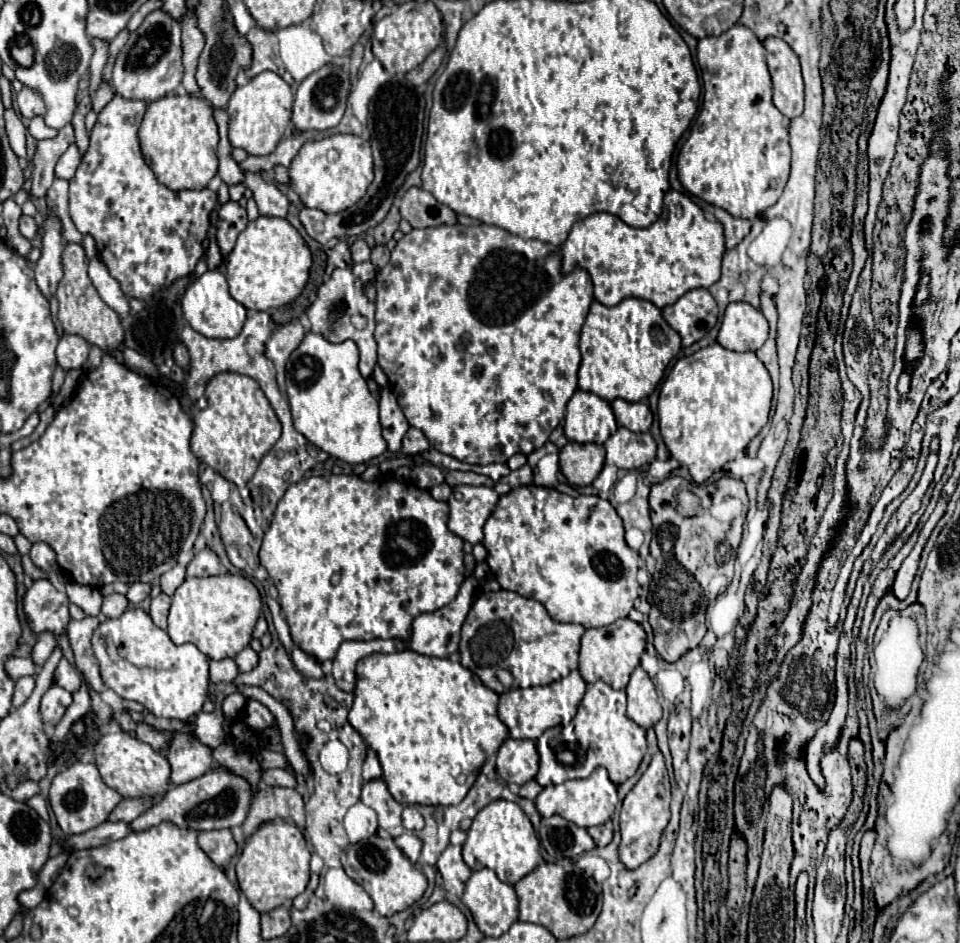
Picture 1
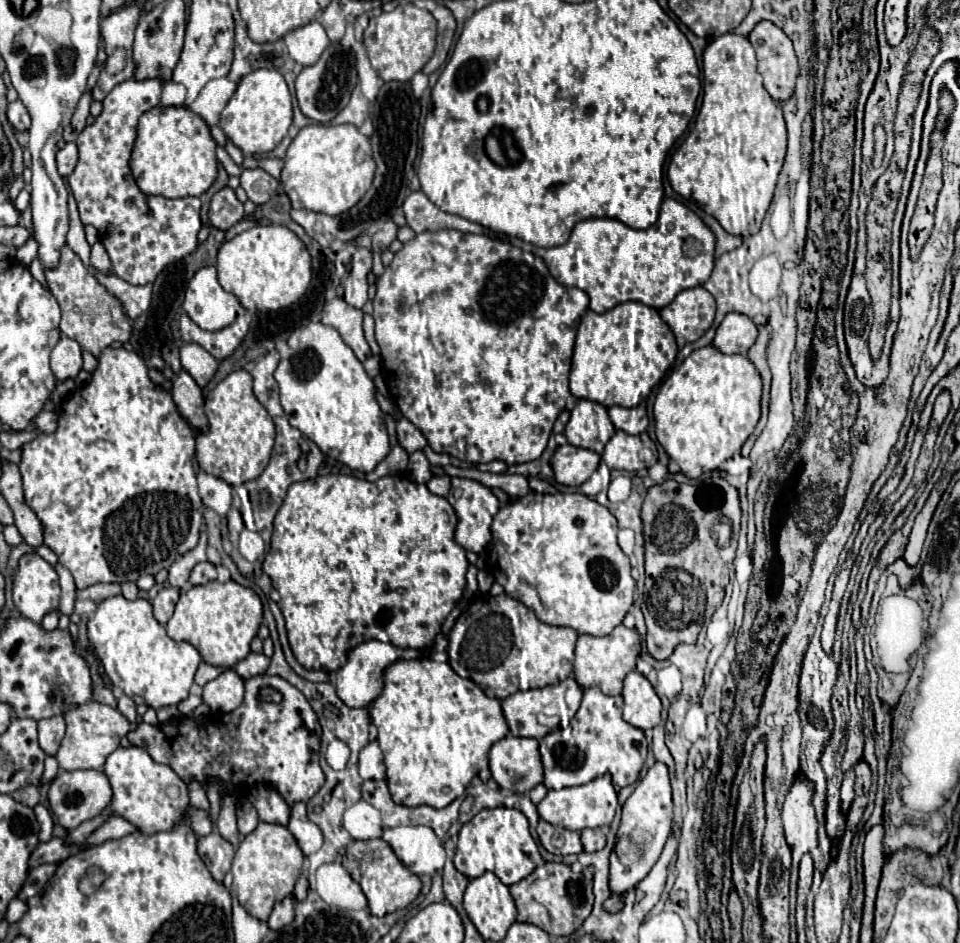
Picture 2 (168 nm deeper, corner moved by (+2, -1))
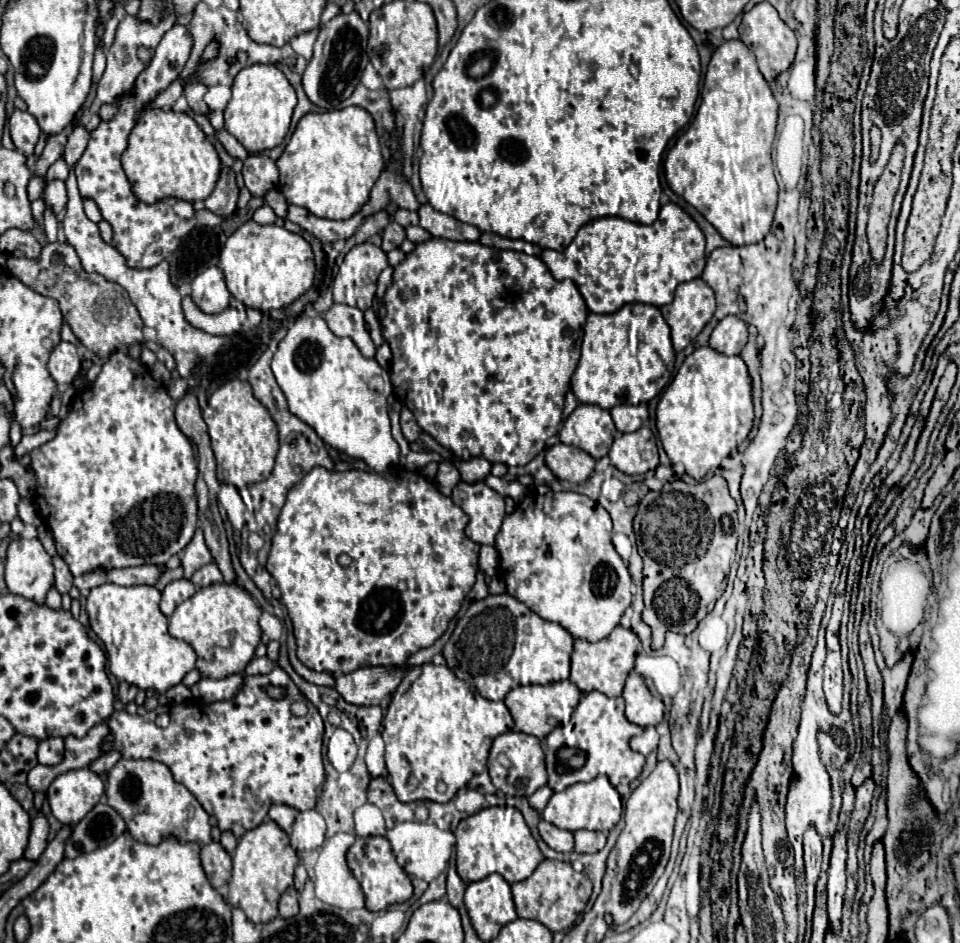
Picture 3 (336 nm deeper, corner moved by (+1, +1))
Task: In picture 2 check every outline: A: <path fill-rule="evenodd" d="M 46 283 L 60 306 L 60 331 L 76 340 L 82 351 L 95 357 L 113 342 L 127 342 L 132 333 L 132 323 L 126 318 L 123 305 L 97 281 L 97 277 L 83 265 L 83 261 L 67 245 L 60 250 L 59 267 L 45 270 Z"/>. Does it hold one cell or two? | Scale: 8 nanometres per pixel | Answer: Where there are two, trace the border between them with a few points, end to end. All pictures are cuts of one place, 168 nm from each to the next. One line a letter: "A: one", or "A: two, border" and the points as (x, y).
A: one

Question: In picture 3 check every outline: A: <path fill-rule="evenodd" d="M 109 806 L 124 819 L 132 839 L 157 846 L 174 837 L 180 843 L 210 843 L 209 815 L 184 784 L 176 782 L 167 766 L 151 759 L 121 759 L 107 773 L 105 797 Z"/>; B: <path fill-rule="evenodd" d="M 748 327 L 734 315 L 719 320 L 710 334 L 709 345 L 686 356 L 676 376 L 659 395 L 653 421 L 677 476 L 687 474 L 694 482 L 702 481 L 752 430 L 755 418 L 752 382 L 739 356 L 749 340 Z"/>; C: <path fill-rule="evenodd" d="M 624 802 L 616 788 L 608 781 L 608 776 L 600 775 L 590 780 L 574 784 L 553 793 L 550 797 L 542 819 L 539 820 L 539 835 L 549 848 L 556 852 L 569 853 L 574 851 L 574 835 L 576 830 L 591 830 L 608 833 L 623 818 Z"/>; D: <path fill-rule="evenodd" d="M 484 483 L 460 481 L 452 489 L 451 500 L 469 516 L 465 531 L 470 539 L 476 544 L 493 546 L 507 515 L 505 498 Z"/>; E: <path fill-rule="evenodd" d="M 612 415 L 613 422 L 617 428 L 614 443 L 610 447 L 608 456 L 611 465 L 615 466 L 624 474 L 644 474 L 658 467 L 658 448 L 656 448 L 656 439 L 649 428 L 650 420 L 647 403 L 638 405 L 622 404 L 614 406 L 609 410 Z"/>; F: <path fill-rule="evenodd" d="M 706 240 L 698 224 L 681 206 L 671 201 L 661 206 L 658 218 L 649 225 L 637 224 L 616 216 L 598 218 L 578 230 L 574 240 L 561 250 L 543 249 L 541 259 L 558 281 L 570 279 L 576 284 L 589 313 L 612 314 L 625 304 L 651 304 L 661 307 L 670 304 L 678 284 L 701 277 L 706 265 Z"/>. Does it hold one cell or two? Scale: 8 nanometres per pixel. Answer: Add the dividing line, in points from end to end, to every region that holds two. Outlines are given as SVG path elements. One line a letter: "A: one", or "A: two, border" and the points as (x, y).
A: one
B: two, border (709, 344), (711, 347), (727, 355), (738, 355)
C: two, border (542, 819), (567, 829), (572, 833)
D: one
E: two, border (647, 424), (641, 425), (633, 431), (617, 433)
F: one

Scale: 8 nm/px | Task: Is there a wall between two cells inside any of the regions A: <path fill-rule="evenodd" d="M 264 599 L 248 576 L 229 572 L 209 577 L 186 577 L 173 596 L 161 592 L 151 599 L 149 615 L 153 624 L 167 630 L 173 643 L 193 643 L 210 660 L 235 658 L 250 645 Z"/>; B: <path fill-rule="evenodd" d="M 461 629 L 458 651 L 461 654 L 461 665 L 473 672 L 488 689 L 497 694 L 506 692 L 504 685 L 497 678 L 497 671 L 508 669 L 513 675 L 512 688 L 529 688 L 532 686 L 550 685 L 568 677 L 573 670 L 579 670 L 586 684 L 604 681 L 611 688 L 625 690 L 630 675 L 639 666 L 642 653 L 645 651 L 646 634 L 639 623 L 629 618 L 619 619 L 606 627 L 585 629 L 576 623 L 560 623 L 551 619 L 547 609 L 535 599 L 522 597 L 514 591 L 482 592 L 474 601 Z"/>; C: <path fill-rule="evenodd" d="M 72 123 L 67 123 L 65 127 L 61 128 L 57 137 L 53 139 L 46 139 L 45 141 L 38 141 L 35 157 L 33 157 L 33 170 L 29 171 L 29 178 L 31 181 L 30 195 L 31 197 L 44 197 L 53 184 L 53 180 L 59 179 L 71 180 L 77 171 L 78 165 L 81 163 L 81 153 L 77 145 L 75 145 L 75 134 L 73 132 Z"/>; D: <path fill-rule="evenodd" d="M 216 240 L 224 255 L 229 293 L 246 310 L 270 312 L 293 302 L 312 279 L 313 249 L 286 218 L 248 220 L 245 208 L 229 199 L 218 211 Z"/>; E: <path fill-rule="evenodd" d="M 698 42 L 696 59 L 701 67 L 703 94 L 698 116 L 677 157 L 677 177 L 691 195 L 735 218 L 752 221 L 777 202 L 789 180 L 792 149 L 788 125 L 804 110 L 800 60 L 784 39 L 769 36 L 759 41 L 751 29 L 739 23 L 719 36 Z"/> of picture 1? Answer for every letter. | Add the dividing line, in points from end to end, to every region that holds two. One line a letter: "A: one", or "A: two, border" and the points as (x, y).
A: two, border (172, 596), (167, 614), (166, 629)
B: two, border (586, 630), (579, 640), (578, 669)
C: two, border (74, 143), (58, 157), (53, 168), (56, 176)
D: two, border (249, 220), (238, 233), (232, 249), (224, 256)
E: two, border (762, 41), (771, 82), (771, 100), (788, 121)

